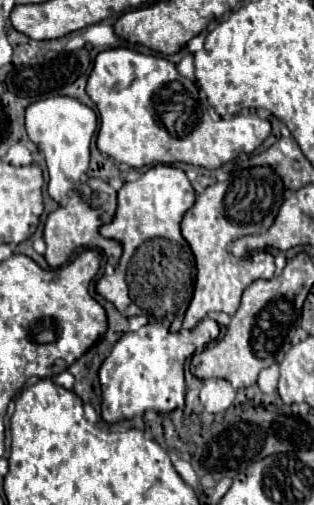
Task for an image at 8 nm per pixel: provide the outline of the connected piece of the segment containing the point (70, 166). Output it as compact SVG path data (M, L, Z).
M52 96L38 100L26 108L26 132L38 146L48 166L48 194L60 202L74 184L86 174L90 164L90 142L98 128L94 110L70 96Z

